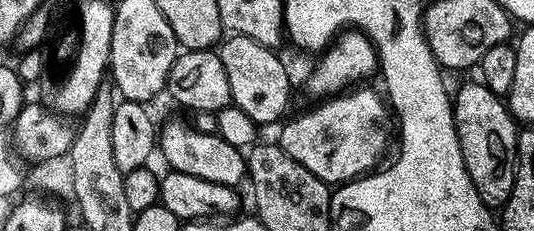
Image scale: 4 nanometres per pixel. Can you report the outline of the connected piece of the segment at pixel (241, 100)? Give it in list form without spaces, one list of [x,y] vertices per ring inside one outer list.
[[[230,35],[220,45],[219,55],[227,70],[227,78],[231,81],[233,104],[243,110],[247,118],[251,118],[259,126],[286,119],[285,110],[289,106],[289,72],[274,49],[259,46],[259,42],[246,36]]]

